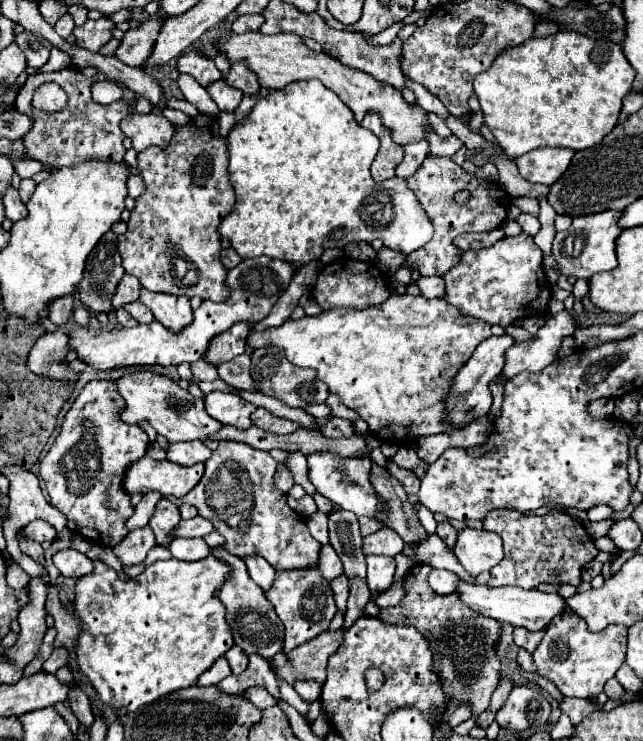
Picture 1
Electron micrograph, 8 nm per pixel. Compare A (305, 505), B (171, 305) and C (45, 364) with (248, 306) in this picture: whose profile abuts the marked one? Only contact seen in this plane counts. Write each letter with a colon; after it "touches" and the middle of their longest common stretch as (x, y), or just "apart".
A: apart
B: touches (181, 329)
C: touches (67, 341)

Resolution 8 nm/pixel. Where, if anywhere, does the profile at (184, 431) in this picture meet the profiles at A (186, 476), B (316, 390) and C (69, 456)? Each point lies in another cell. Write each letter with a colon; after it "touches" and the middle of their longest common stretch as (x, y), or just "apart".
A: apart
B: apart
C: touches (123, 407)

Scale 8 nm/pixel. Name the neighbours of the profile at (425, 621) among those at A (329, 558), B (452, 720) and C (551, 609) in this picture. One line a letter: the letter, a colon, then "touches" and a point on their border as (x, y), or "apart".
A: apart
B: touches (469, 708)
C: touches (476, 610)

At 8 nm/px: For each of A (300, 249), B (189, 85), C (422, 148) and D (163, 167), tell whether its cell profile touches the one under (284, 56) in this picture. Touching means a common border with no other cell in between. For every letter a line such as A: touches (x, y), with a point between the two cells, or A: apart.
A: touches (328, 89)
B: apart
C: touches (414, 141)
D: apart

